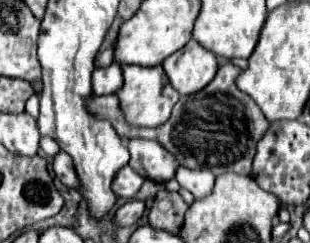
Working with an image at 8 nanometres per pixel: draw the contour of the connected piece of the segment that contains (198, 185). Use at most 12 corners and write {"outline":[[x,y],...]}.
{"outline":[[178,166],[176,180],[194,198],[212,190],[214,174]]}

